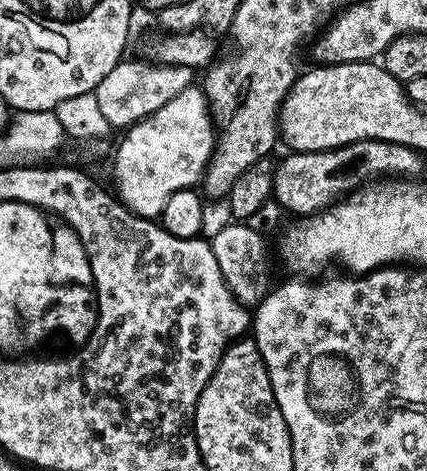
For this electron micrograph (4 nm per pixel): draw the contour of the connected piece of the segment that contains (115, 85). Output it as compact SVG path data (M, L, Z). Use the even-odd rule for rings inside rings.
M122 61L99 81L96 95L100 112L106 118L110 128L128 129L141 119L146 119L155 109L163 109L171 97L183 93L183 89L194 86L194 68L183 65L171 65L160 61L144 61L145 63L128 63Z

